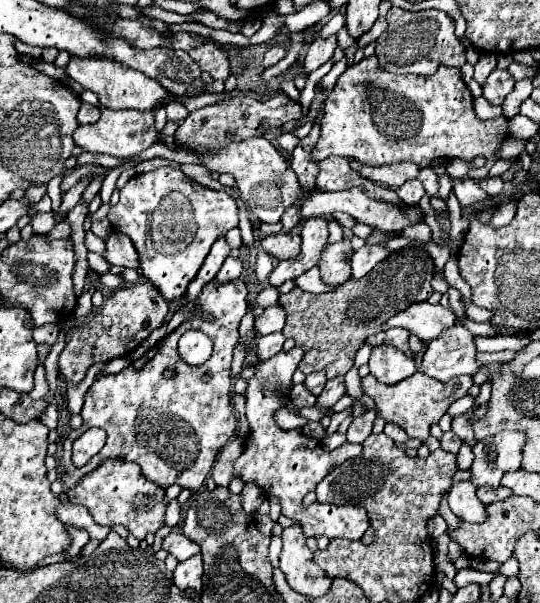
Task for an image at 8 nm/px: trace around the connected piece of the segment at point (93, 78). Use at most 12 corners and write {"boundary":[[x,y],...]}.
{"boundary":[[71,57],[67,73],[109,109],[155,111],[155,79],[109,59]]}

